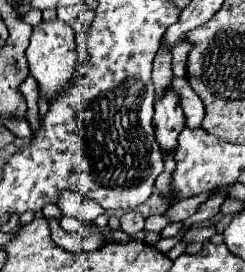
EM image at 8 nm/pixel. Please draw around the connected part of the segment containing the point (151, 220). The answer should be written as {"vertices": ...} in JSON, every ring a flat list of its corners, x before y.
{"vertices":[[151,215,146,218,144,229,140,233,132,236,131,239,143,241,147,232,161,232,169,223,170,221,164,216]]}

